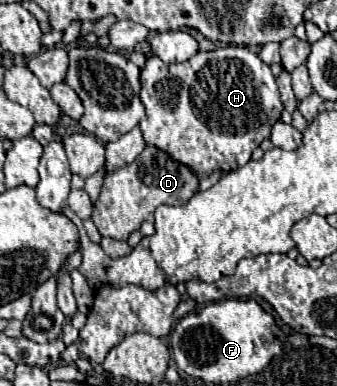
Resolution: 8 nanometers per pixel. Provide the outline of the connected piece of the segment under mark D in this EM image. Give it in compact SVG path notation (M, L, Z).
M147 145L143 153L129 165L105 175L101 195L93 205L93 223L101 237L127 241L133 231L141 229L143 221L153 223L153 213L161 205L185 205L199 191L199 177L187 165L173 161L169 153Z

